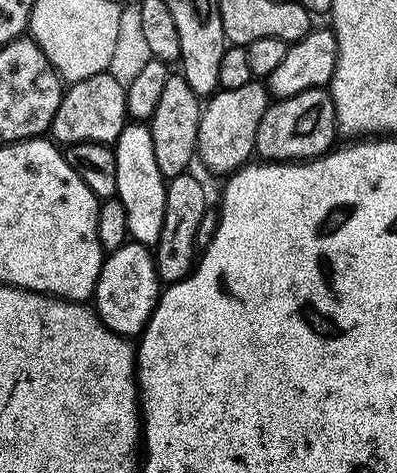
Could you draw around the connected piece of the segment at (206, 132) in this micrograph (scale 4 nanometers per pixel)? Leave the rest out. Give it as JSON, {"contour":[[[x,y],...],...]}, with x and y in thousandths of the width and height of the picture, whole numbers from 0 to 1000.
{"contour":[[[637,169],[610,178],[610,186],[547,188],[544,197],[511,218],[494,321],[501,340],[514,340],[519,357],[572,372],[602,359],[637,332],[650,260],[660,254],[678,214],[673,180],[662,171]]]}

